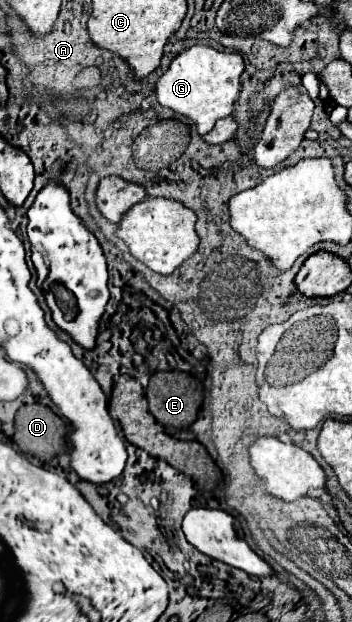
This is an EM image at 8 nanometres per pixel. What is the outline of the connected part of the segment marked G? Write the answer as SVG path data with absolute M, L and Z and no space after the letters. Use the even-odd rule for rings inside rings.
M192 45L176 55L168 71L156 83L158 103L172 111L190 117L198 125L198 133L206 135L214 129L218 119L234 113L234 103L240 93L240 75L244 71L244 59L240 53L226 53L208 45Z

